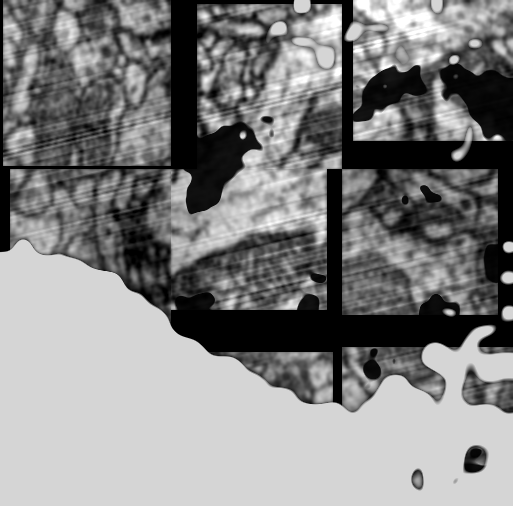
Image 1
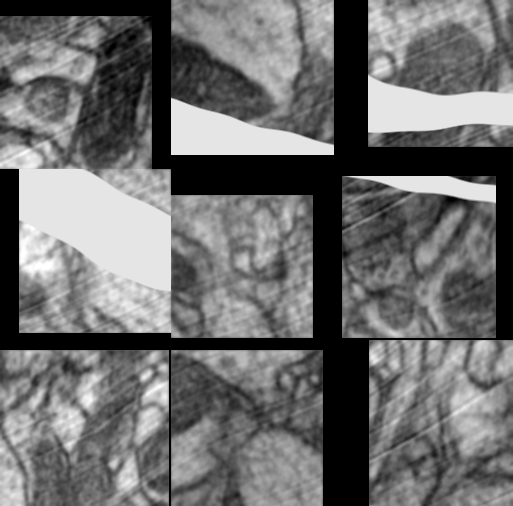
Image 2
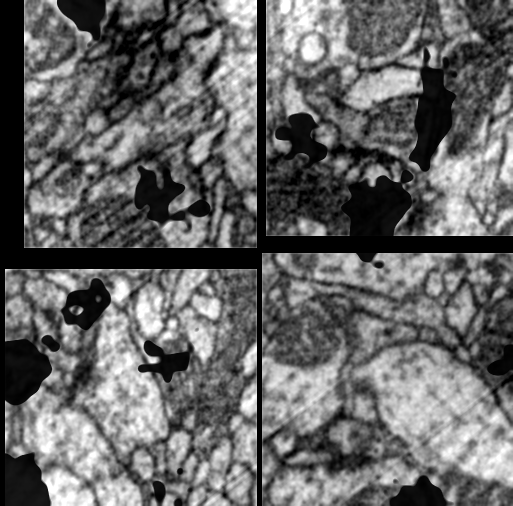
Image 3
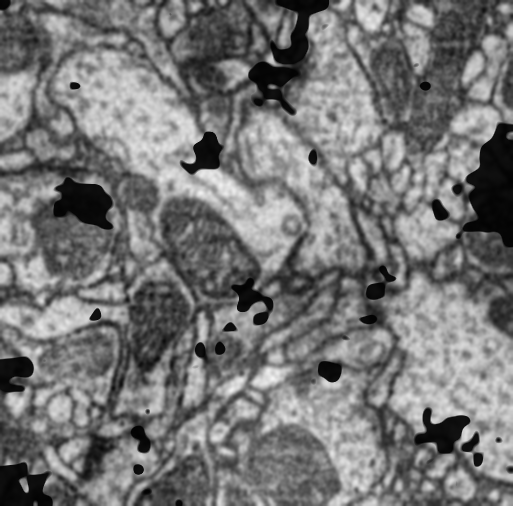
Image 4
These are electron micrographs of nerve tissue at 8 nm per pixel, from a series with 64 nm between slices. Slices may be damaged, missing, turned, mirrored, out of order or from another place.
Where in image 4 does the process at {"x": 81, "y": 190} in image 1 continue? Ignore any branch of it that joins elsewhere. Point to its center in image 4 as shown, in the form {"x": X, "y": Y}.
{"x": 399, "y": 182}

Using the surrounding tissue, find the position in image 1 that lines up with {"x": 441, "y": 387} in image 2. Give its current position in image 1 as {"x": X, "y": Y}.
{"x": 72, "y": 221}

